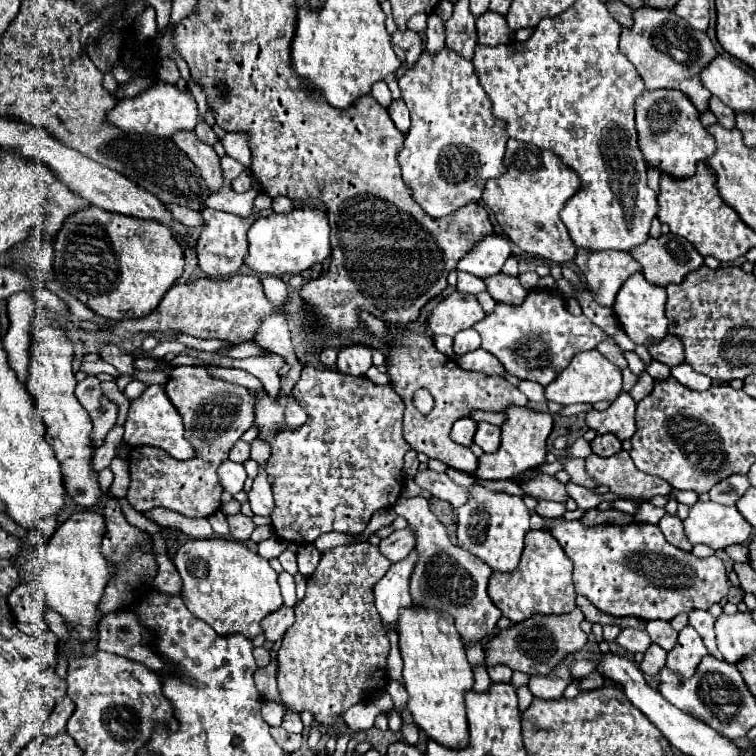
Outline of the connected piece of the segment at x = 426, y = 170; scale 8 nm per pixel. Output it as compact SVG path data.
M443 47L437 53L423 49L419 61L397 77L397 83L401 89L401 99L411 111L411 129L405 137L403 151L399 153L399 165L403 169L403 179L413 191L413 199L431 217L445 217L467 203L479 201L485 181L503 175L507 169L503 157L509 135L505 131L505 123L495 119L491 99L479 85L473 63L449 47Z

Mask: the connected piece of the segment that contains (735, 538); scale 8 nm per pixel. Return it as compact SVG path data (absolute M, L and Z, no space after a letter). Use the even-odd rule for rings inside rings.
M713 501L695 503L683 525L685 535L693 545L703 543L715 551L745 543L753 531L737 507L725 507Z

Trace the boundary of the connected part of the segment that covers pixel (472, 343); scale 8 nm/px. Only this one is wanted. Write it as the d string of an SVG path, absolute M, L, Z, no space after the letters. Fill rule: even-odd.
M465 329L465 331L459 331L455 337L455 343L453 343L453 351L455 355L465 355L469 351L475 351L481 347L481 339L479 339L479 333L475 329Z

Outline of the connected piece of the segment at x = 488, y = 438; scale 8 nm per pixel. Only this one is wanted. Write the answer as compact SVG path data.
M479 423L477 433L475 433L475 443L485 451L485 453L495 453L501 445L501 429L489 423Z

